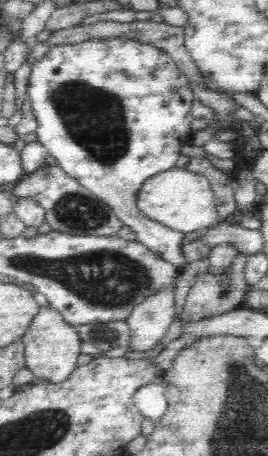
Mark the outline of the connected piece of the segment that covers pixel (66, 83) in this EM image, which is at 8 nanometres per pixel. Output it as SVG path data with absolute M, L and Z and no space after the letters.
M116 35L106 39L96 38L73 44L64 43L62 45L54 45L54 47L49 49L47 54L31 67L27 98L32 105L32 113L39 124L37 128L38 142L44 146L50 156L56 159L56 163L62 167L66 175L79 181L82 187L85 187L95 198L103 202L108 209L114 211L116 218L118 218L126 228L129 228L136 234L136 240L150 249L151 252L162 256L162 259L174 265L181 273L184 267L188 265L182 255L182 239L184 239L184 235L160 223L153 222L148 217L145 217L138 209L138 206L136 206L136 195L138 195L140 187L142 187L150 177L175 168L176 162L181 156L182 147L185 144L190 144L191 141L190 137L192 136L192 132L190 125L195 119L191 115L191 106L193 105L195 96L191 89L191 83L182 76L174 60L166 52L158 48L158 46L140 42L126 36Z

